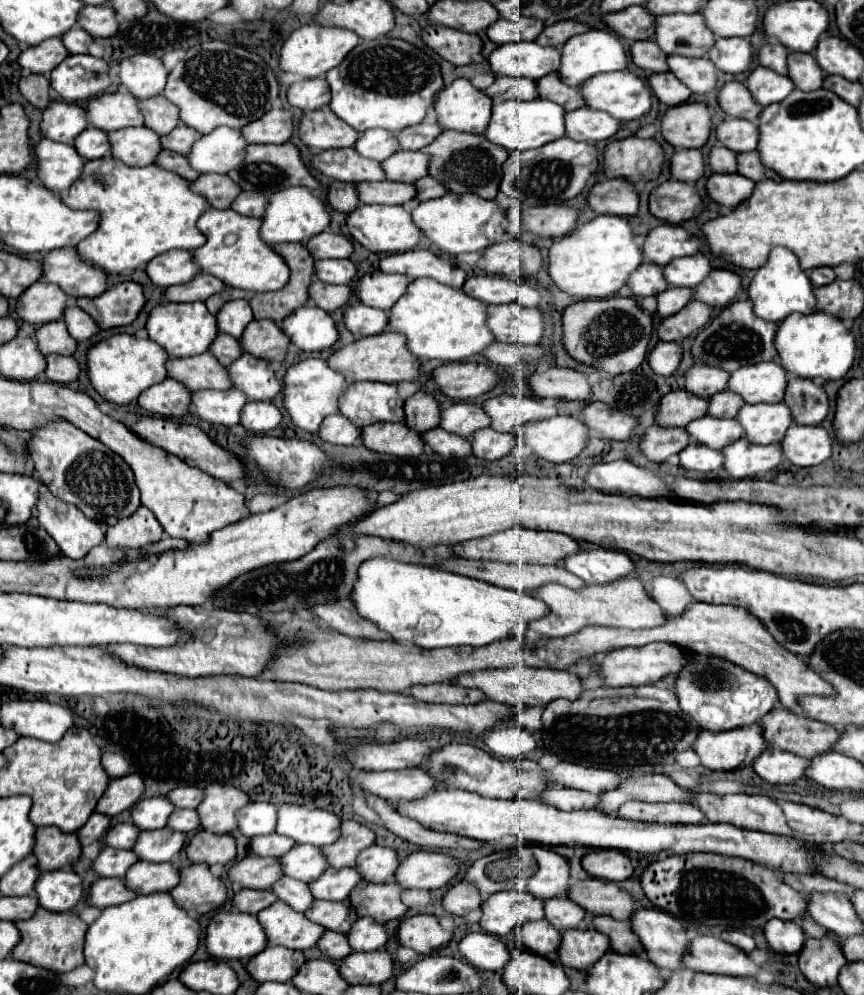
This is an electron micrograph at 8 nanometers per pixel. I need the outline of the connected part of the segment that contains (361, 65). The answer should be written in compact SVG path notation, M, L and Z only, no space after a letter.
M388 36L362 40L338 68L328 72L326 80L332 90L330 108L358 132L370 128L400 132L406 126L422 122L444 88L440 66L432 56L406 40Z

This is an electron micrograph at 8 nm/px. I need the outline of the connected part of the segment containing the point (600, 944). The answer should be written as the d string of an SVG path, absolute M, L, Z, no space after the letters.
M566 930L562 932L562 948L558 958L562 966L588 972L594 962L610 950L610 940L598 930Z

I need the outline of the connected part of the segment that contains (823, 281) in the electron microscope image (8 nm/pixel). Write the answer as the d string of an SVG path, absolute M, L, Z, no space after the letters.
M826 266L824 268L814 268L812 274L810 274L810 280L812 280L814 286L826 286L826 284L834 282L834 278L836 278L834 270L826 268Z

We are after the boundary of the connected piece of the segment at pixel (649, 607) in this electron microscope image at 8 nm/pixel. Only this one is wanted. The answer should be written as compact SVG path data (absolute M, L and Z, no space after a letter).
M622 578L610 582L606 586L584 586L580 590L572 590L560 584L544 584L534 592L548 606L548 614L536 622L530 622L528 628L546 636L546 638L562 638L576 634L584 626L614 626L614 628L654 628L664 624L666 614L660 606L648 596L642 582L636 578Z

